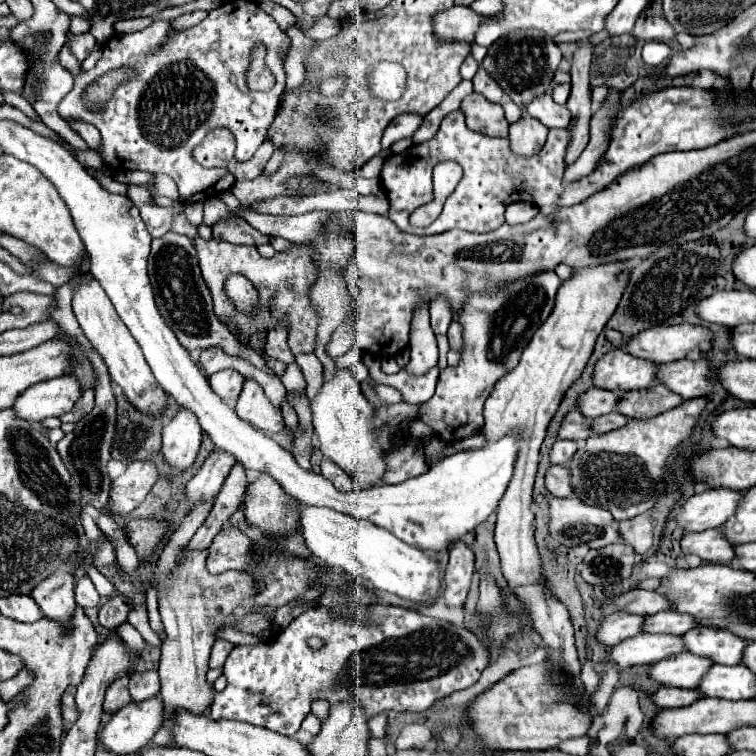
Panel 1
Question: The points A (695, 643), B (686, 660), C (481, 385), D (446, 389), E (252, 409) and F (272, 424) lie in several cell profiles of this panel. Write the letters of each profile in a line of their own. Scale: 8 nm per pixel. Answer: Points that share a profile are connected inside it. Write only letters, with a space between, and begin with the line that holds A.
A
B
C D
E F

